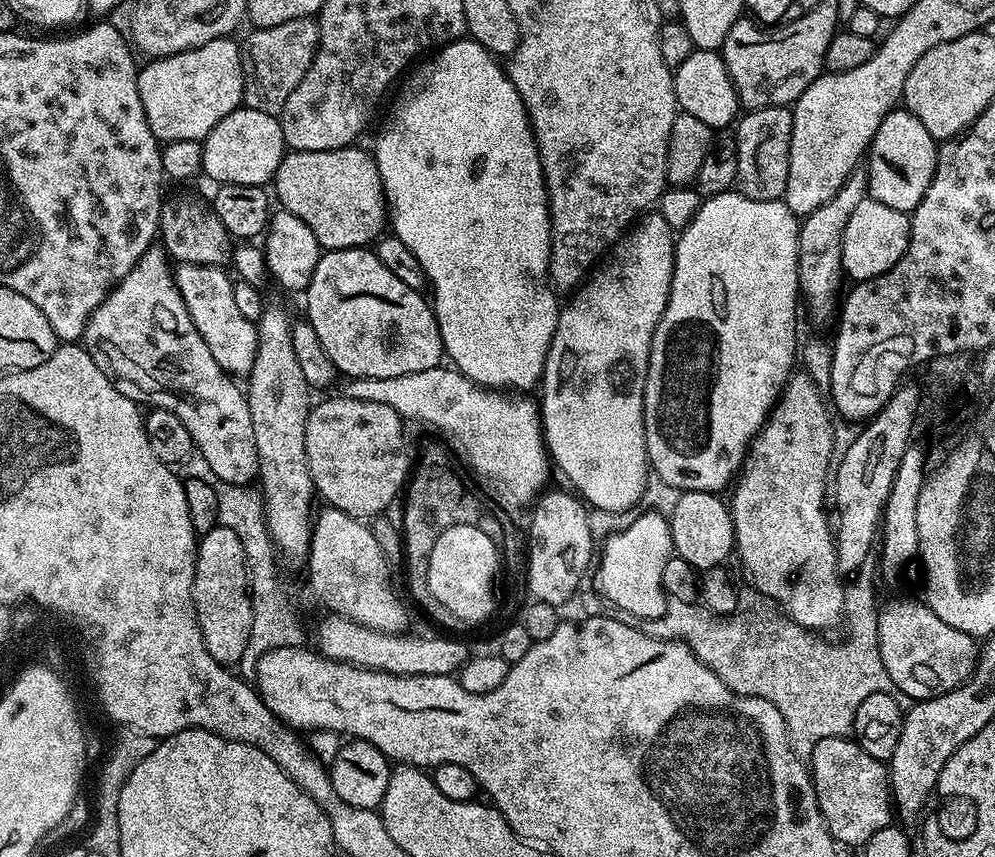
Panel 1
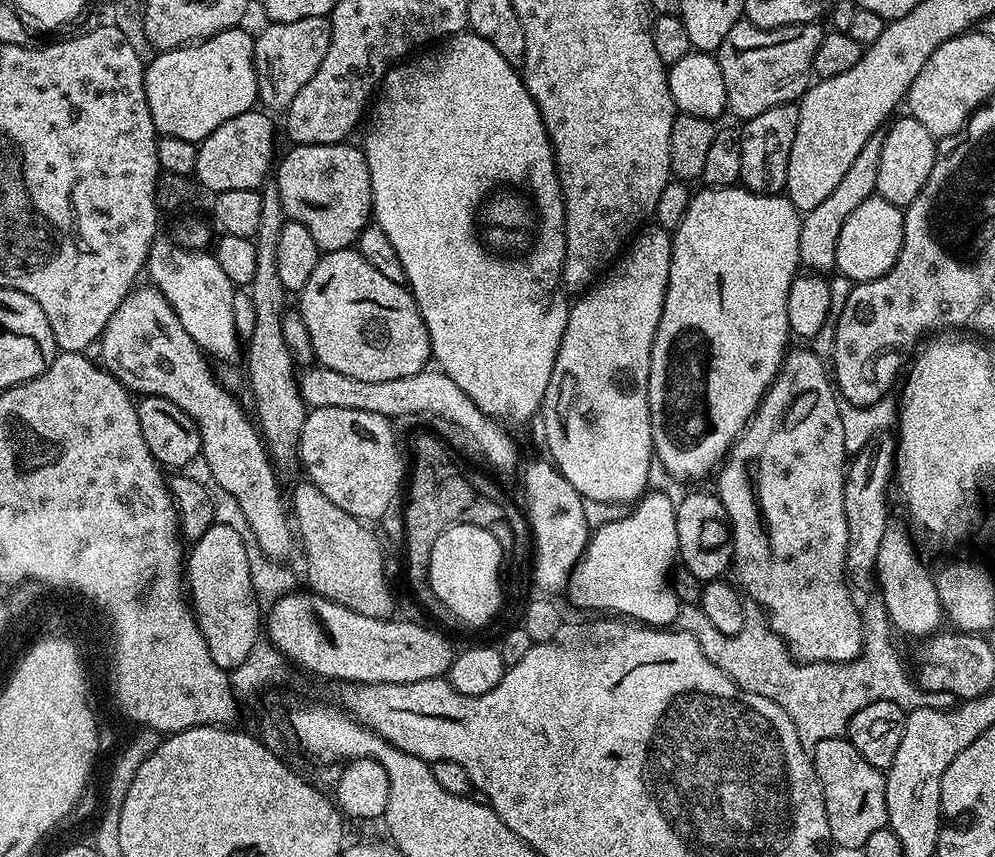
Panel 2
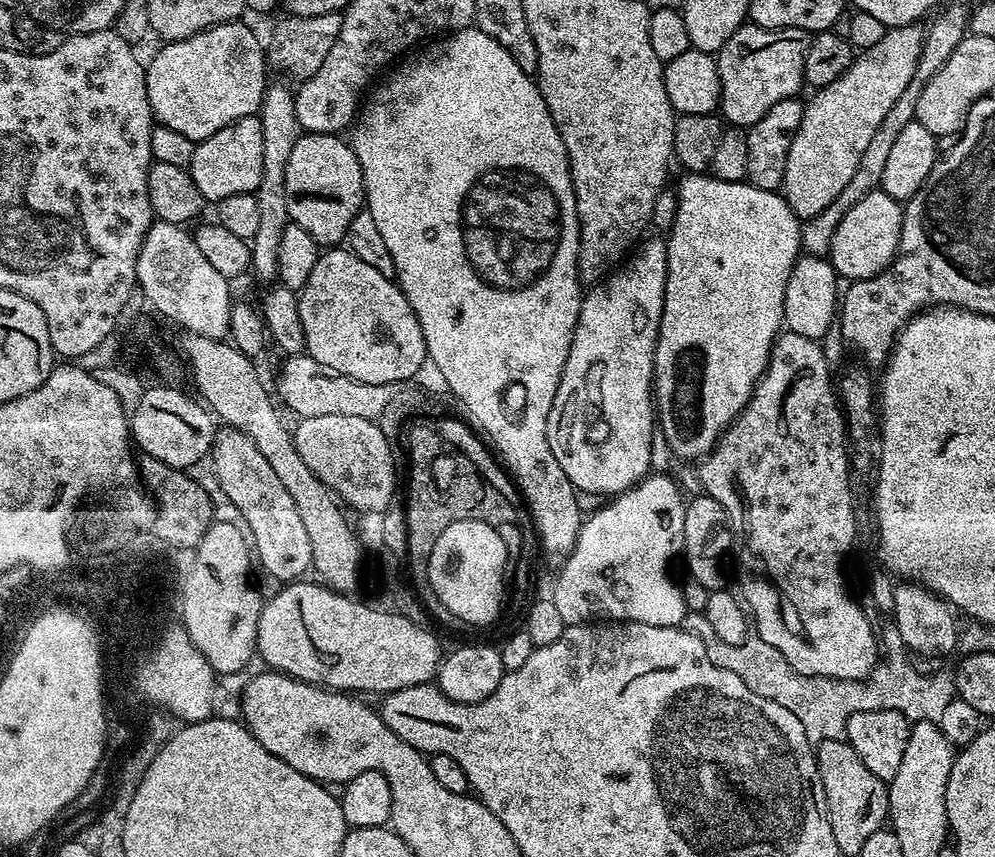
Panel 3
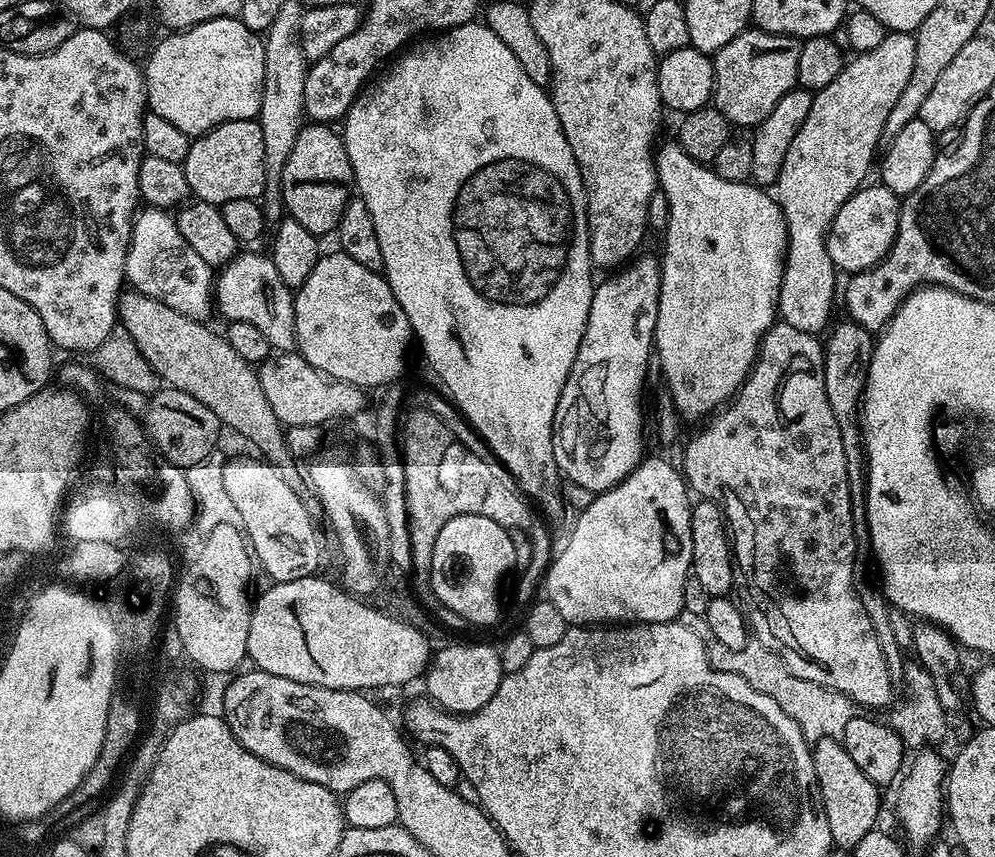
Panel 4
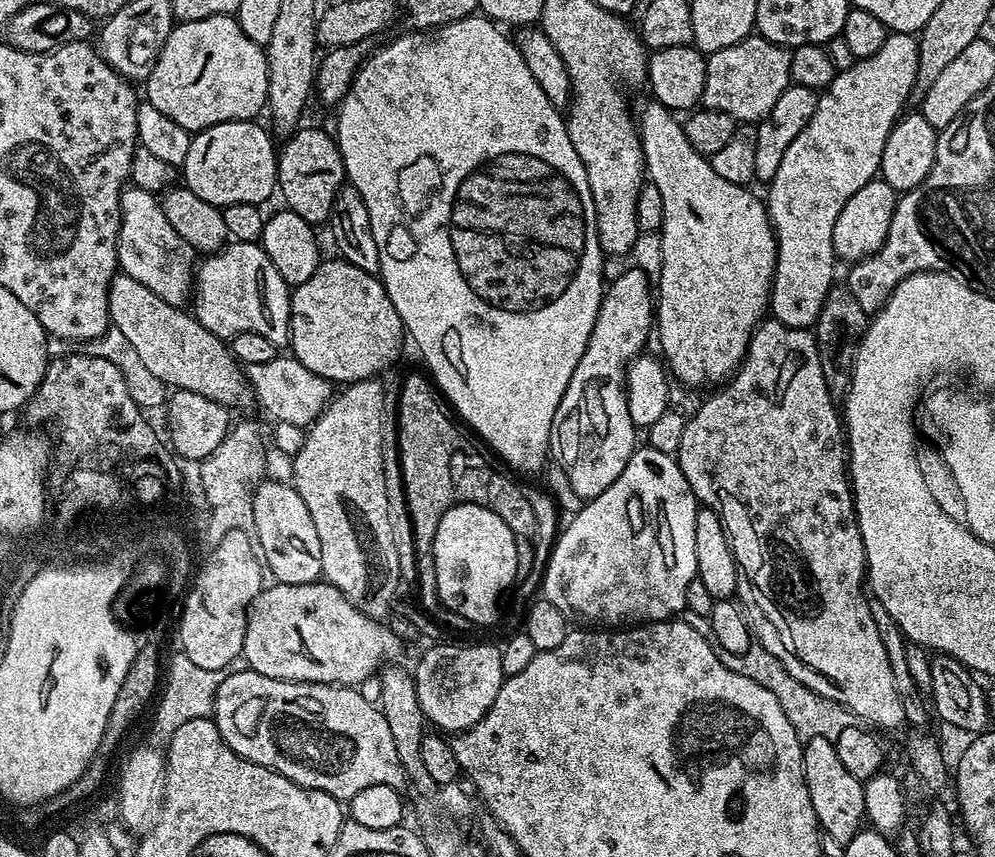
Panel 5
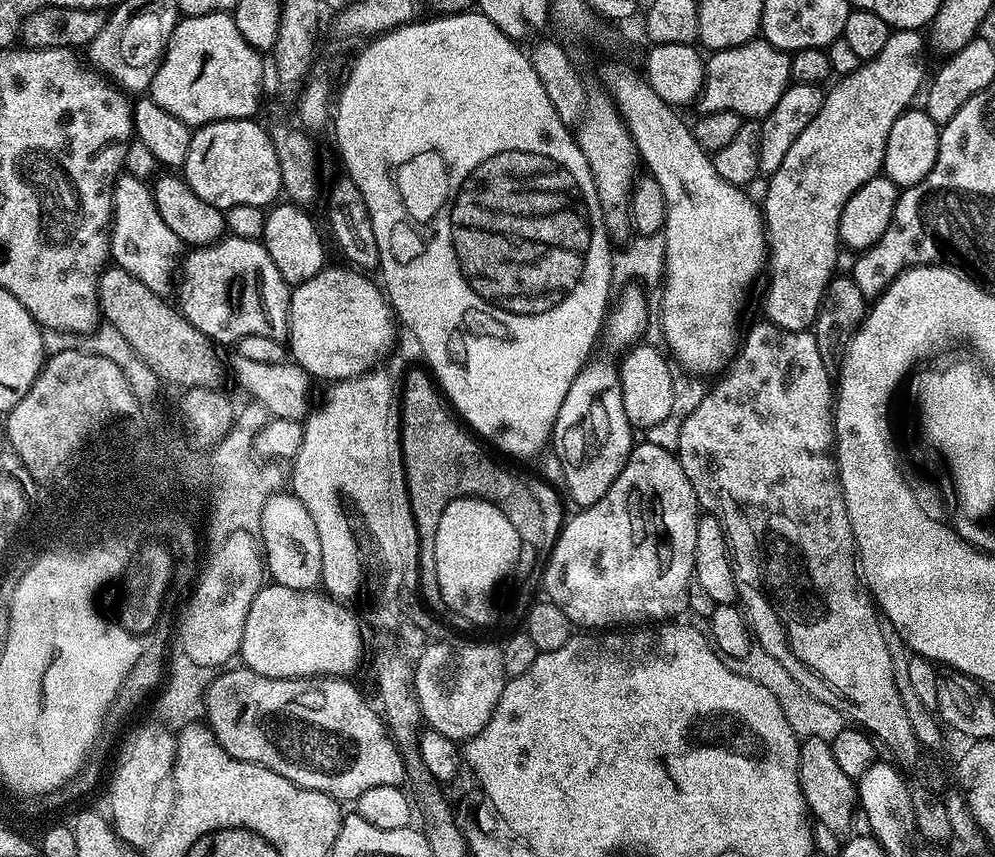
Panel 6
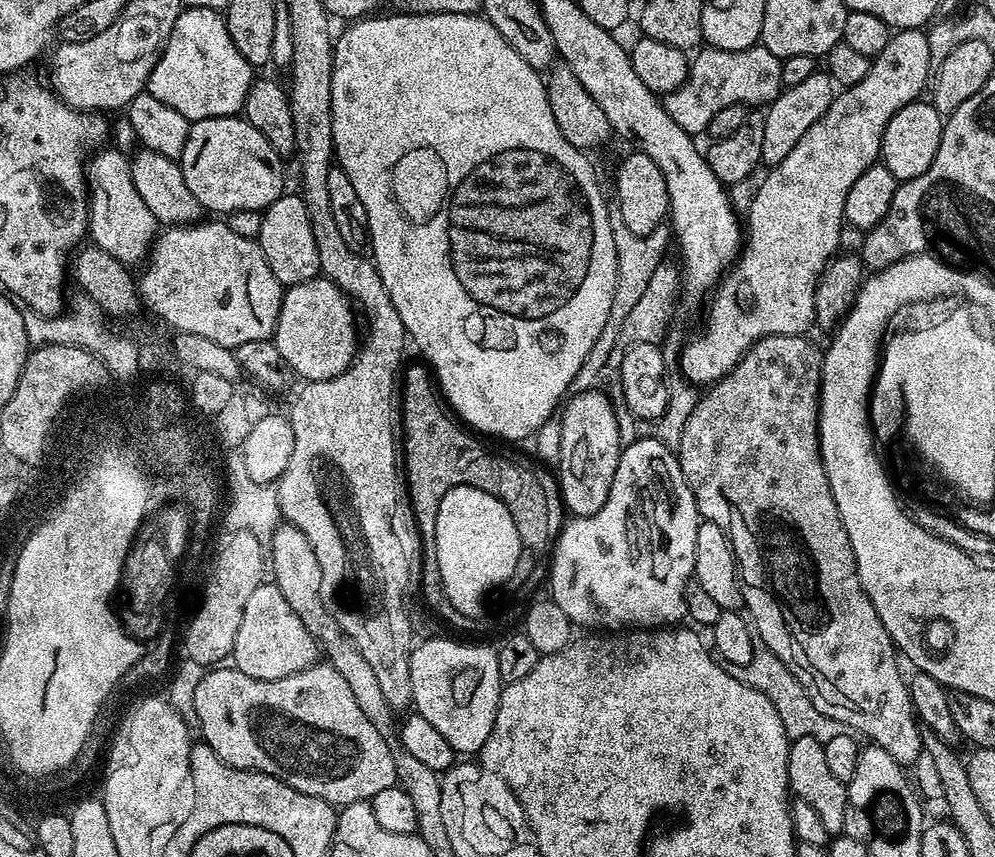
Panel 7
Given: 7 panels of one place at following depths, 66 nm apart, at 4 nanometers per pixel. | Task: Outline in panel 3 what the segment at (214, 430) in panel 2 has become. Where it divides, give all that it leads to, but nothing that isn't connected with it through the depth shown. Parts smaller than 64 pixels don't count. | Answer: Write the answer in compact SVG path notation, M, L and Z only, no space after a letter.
M229 426L217 431L212 442L211 460L211 475L220 483L228 501L238 506L242 518L246 518L247 535L259 567L261 564L279 582L299 581L303 577L300 575L312 568L310 537L298 515L298 506L294 506L294 498L290 498L286 486L282 486L270 462L262 458L258 446L254 446L246 434Z

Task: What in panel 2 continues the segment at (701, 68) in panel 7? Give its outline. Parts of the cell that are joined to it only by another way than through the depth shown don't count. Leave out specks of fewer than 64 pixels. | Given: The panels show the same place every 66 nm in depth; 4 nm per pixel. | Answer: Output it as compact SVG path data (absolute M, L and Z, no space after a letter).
M741 22L730 26L730 34L722 38L722 46L717 48L714 55L722 70L722 82L726 82L727 111L733 112L740 122L754 118L766 110L779 104L791 104L799 101L808 91L812 75L812 59L814 50L818 50L818 42L822 42L825 29L819 28L819 23L787 24L784 28L769 28L761 30L753 24Z

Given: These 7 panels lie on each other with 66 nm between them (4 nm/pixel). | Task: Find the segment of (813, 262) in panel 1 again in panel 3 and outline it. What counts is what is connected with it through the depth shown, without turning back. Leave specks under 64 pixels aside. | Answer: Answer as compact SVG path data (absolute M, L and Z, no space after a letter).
M948 4L944 9L942 8L931 17L931 20L933 19L932 25L927 25L922 42L922 54L918 58L914 78L910 78L910 86L906 86L906 90L902 90L902 98L898 98L898 102L894 102L894 106L890 106L886 118L882 118L878 130L874 130L874 135L871 136L866 151L862 153L862 158L858 158L858 170L854 170L854 178L850 178L850 182L846 182L842 194L838 194L838 198L834 198L834 202L830 202L830 206L826 206L826 210L822 210L822 214L807 217L803 221L800 230L800 246L807 255L827 257L832 251L834 230L838 230L838 222L842 222L846 210L850 210L850 206L854 206L854 202L858 202L866 193L880 188L882 174L886 171L886 161L888 161L895 140L898 139L899 132L906 126L910 126L910 122L916 119L918 94L922 94L926 82L930 82L930 78L934 78L934 74L942 68L942 62L946 62L946 58L950 58L950 54L954 52L958 42L962 42L969 31L969 5Z

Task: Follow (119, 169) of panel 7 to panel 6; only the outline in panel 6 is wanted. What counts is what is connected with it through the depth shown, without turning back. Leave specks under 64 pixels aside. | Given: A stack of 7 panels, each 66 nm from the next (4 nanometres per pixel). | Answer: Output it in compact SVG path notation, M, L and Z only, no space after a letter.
M129 174L117 175L112 190L112 216L110 219L110 256L115 267L134 274L134 278L141 280L147 288L165 290L164 288L170 287L171 284L173 287L174 264L172 268L172 259L176 255L178 255L177 257L181 255L180 249L182 249L181 240L166 226L158 212L153 189L138 177Z

